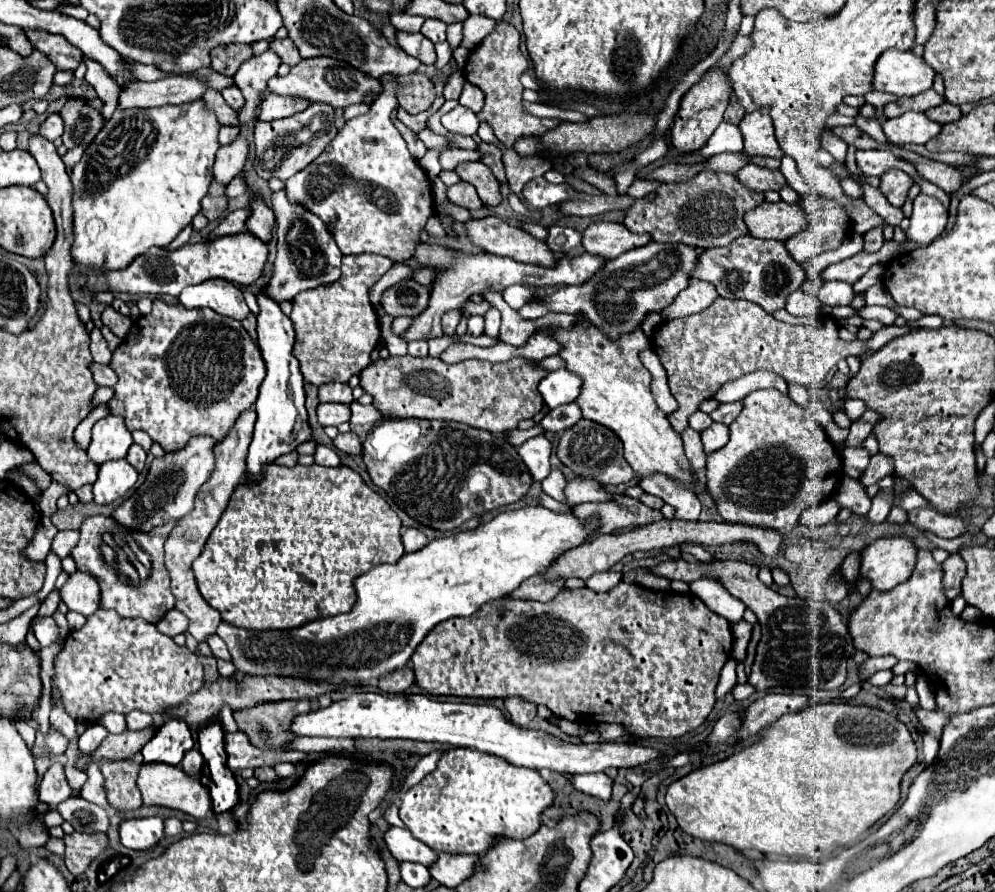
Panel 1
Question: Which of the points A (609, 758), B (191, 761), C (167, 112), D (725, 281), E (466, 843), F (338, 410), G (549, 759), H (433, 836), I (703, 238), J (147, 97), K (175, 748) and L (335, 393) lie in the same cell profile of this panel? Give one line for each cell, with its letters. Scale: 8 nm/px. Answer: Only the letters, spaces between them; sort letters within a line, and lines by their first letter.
A G
B
C
D
E H
F
I
J
K
L

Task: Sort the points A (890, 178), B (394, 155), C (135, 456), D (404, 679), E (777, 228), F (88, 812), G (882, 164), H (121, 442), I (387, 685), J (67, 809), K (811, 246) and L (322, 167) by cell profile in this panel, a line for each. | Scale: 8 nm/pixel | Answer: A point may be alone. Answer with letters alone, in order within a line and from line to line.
A
B L
C
D I
E
F J
G
H
K

